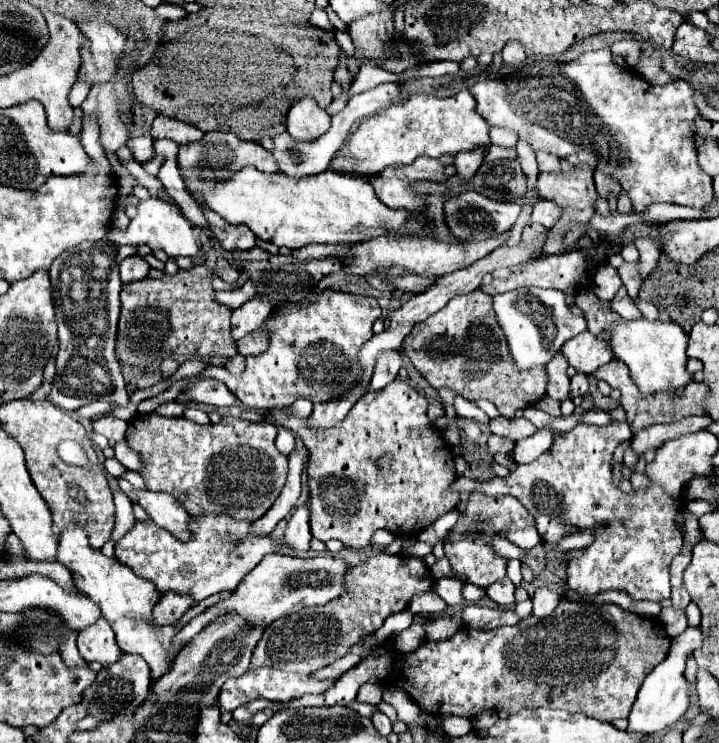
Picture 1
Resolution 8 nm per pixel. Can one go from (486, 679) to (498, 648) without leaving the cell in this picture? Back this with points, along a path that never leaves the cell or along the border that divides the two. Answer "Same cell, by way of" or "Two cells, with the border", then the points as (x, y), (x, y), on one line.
Same cell, by way of (494, 662)

